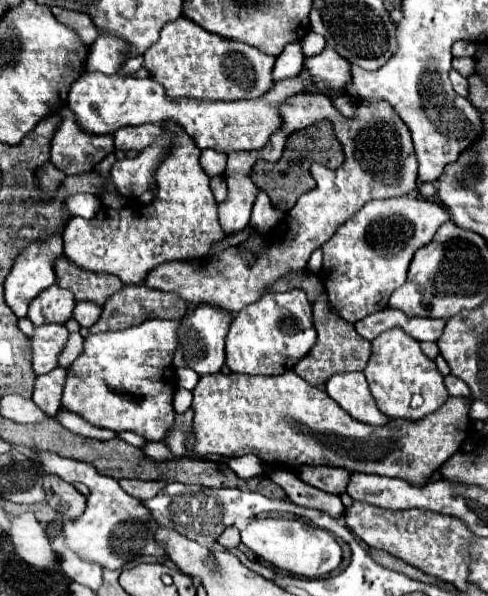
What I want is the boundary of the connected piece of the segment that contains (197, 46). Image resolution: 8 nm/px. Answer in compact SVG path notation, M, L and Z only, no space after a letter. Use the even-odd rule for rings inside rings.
M180 17L160 31L160 39L144 53L144 67L150 71L150 77L164 87L170 99L256 99L274 85L270 77L274 57L246 43L208 33L188 17Z

